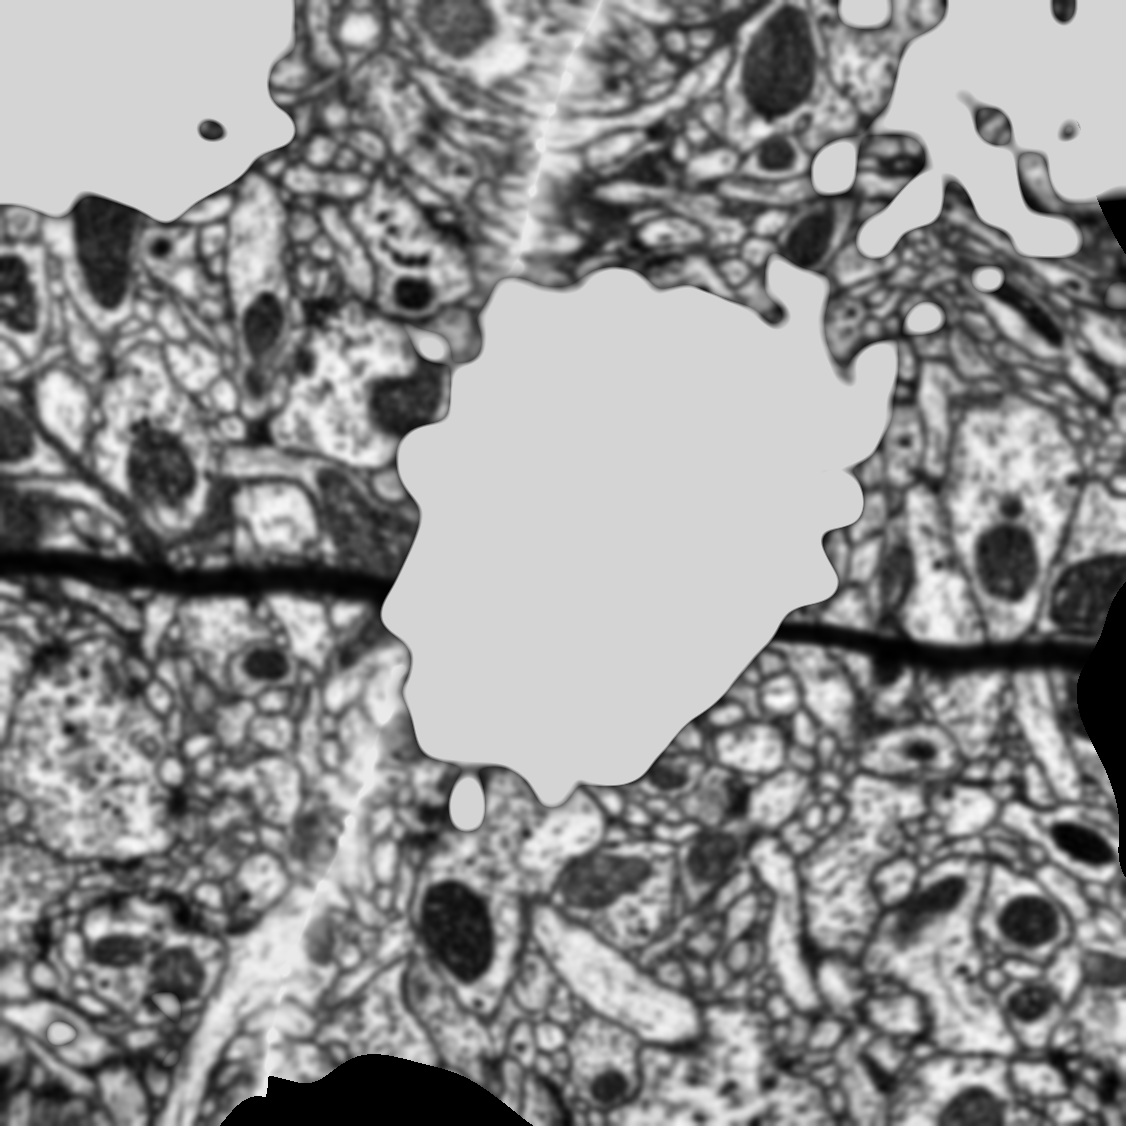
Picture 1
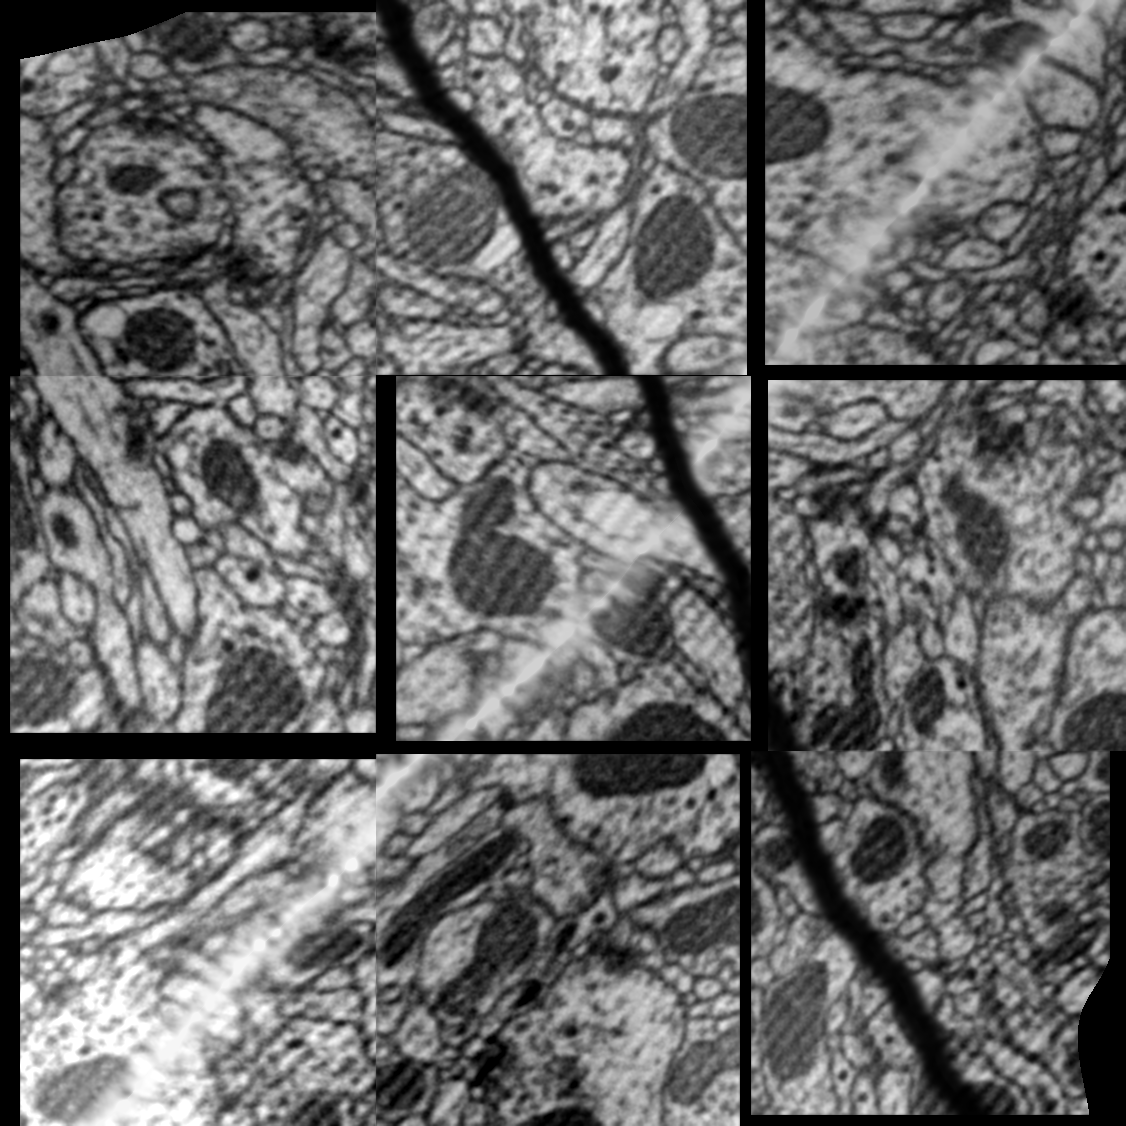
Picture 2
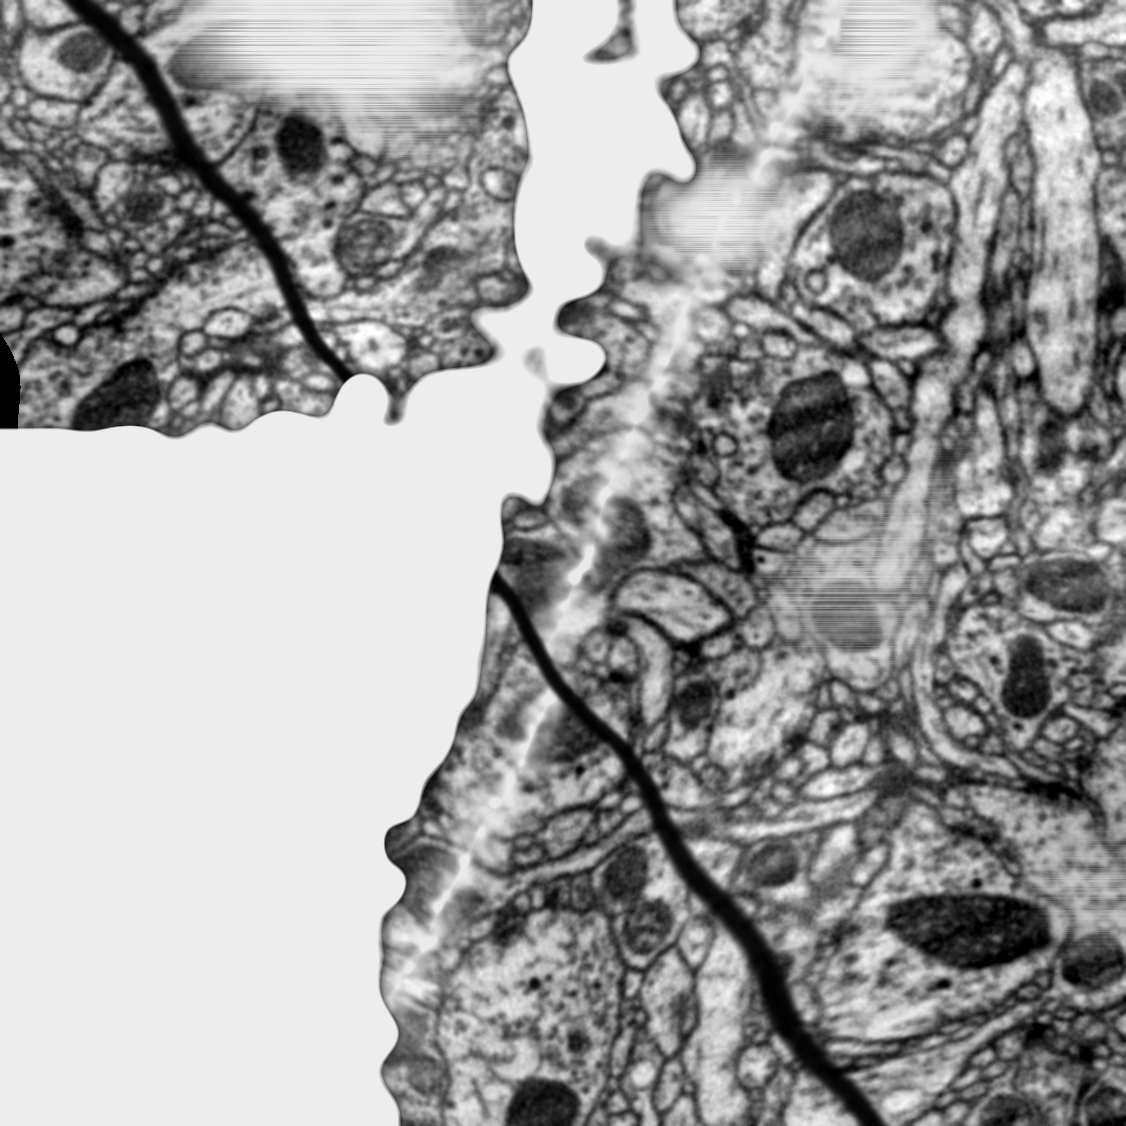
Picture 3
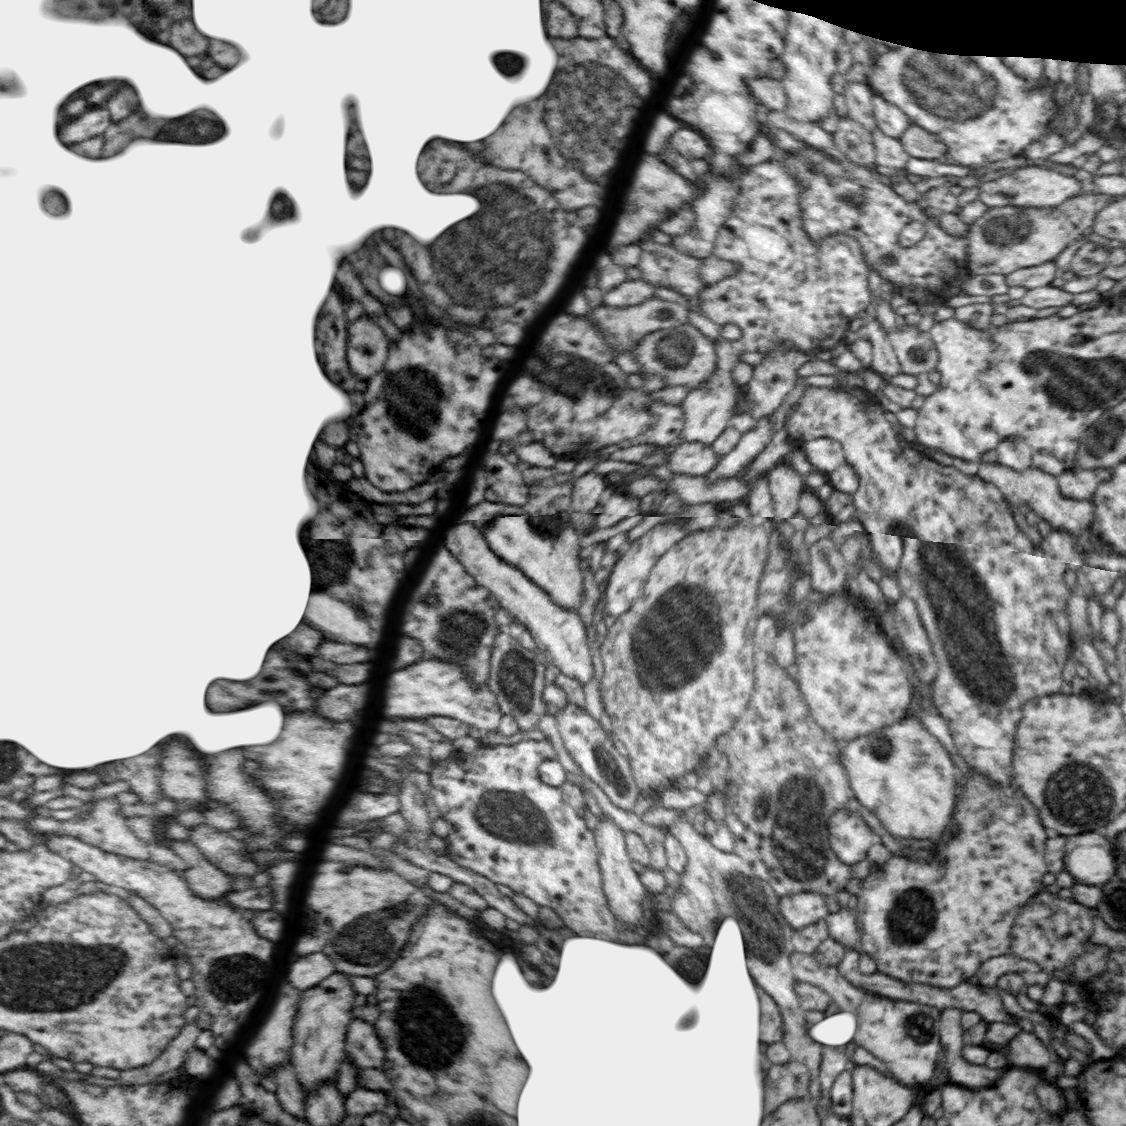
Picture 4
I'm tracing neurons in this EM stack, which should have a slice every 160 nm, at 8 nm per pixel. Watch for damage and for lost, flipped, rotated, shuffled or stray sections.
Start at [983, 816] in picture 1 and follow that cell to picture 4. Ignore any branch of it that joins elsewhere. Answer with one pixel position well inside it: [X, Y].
[910, 1039]

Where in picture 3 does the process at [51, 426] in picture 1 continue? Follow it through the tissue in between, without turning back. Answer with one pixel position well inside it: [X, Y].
[917, 612]

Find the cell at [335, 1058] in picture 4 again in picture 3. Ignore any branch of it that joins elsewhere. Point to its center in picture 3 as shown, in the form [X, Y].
[665, 990]

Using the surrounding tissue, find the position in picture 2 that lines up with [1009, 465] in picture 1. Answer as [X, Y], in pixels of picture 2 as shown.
[1020, 609]

